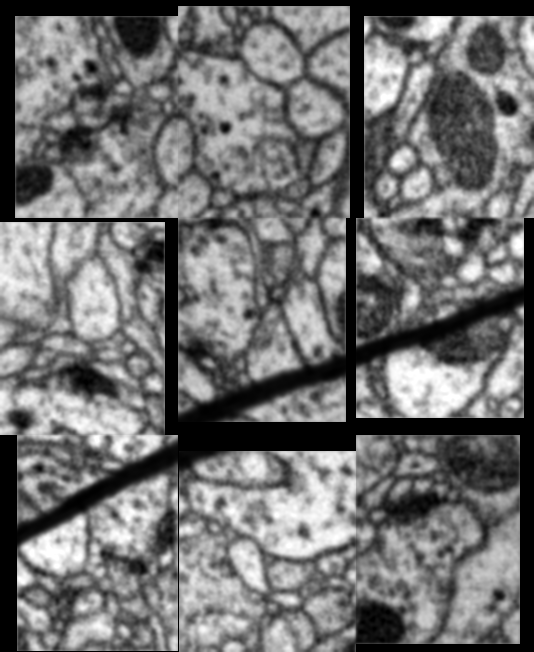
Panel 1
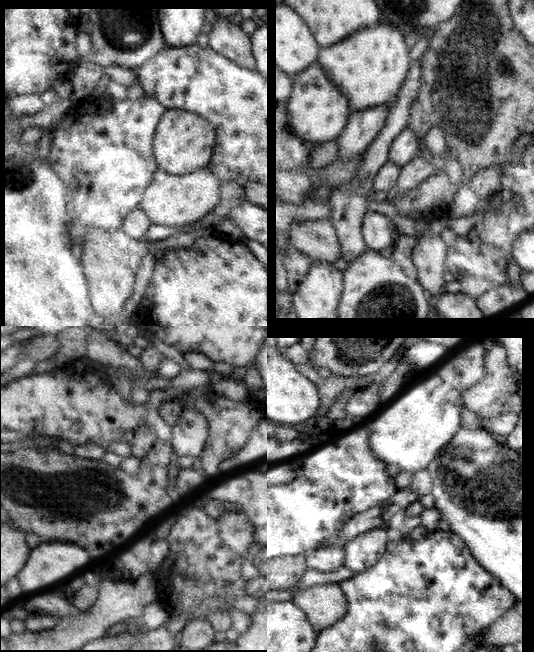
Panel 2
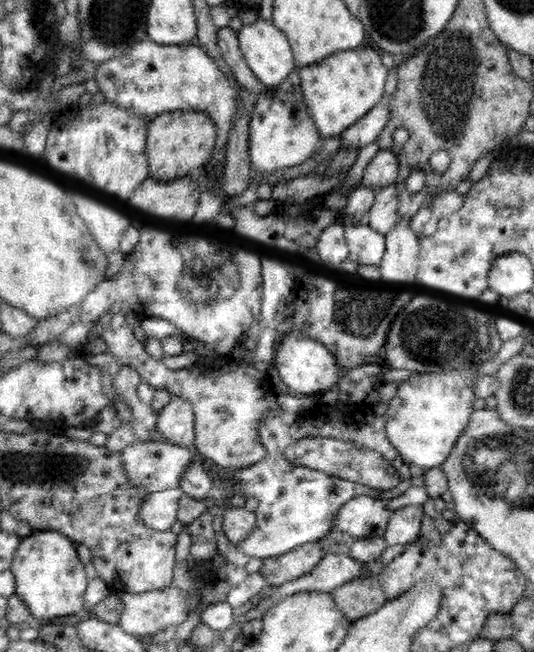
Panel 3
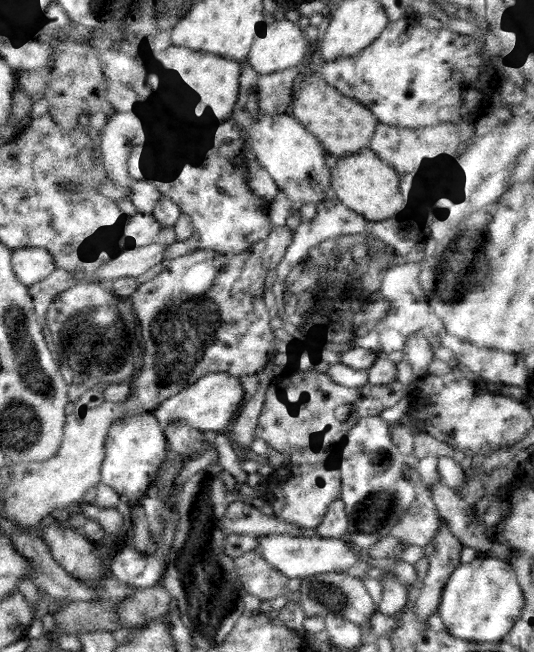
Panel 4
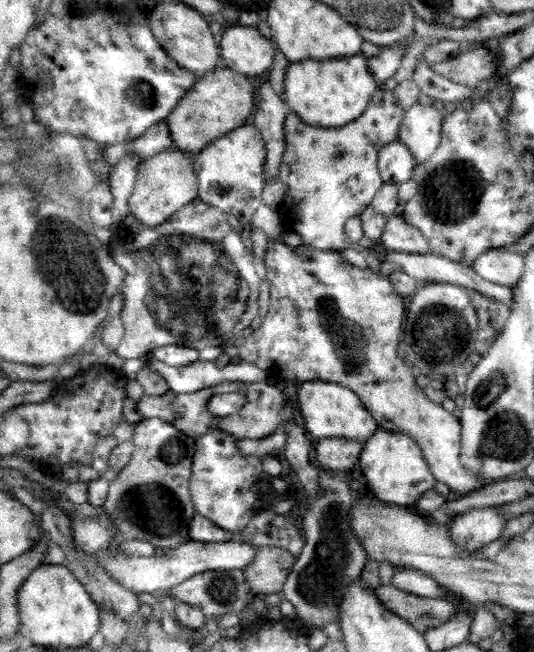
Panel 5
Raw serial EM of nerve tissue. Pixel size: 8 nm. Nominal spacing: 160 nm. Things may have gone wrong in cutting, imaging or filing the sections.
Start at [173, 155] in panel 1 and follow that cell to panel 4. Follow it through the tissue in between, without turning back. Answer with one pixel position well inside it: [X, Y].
[341, 126]

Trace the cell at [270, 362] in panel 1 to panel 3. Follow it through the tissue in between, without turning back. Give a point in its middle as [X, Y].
[306, 365]

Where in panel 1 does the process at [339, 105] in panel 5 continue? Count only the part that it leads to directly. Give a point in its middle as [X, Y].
[373, 75]

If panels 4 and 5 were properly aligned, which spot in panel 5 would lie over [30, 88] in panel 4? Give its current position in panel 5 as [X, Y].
[503, 88]

